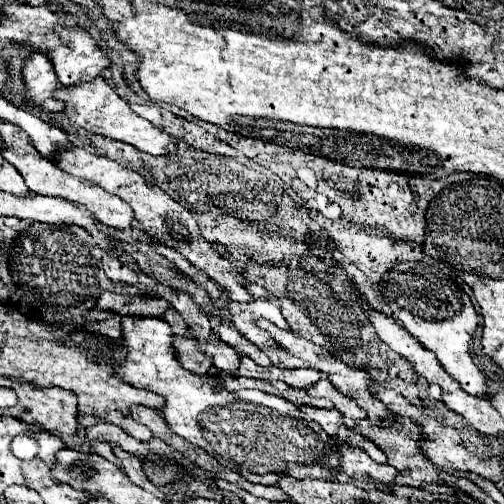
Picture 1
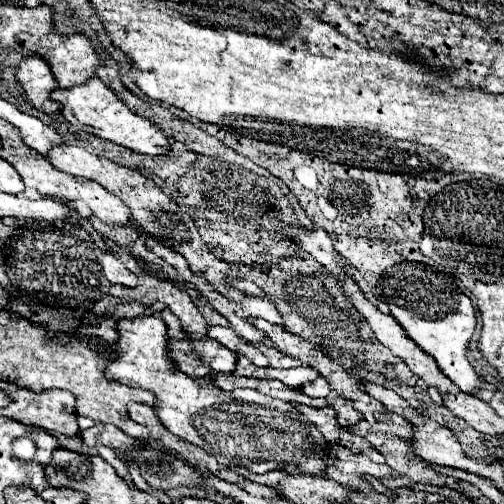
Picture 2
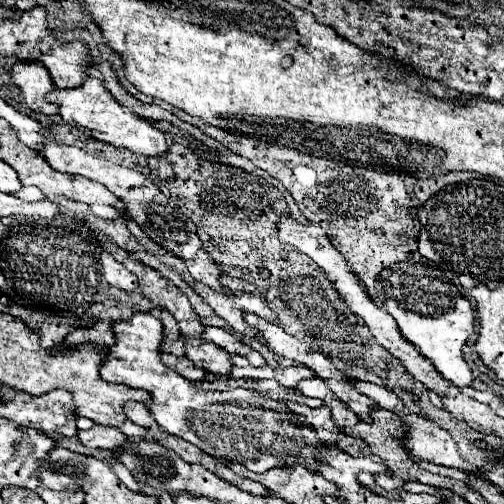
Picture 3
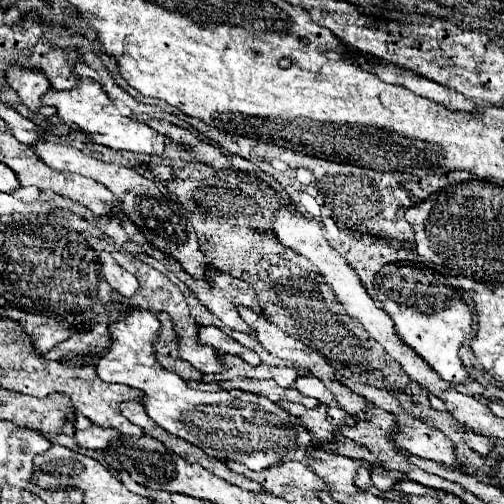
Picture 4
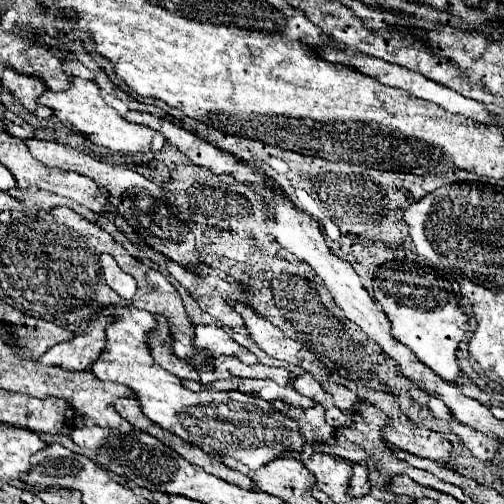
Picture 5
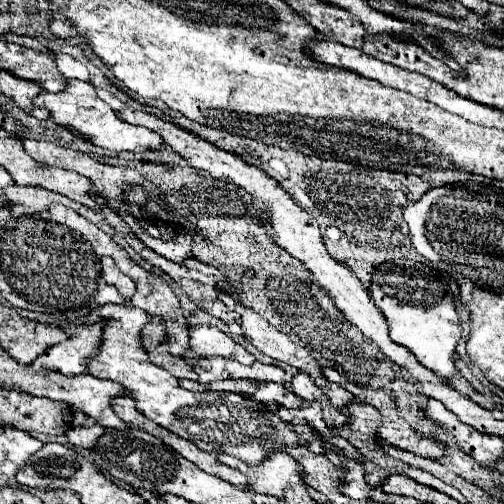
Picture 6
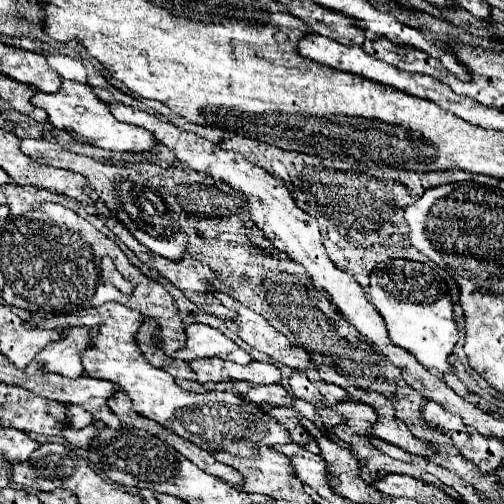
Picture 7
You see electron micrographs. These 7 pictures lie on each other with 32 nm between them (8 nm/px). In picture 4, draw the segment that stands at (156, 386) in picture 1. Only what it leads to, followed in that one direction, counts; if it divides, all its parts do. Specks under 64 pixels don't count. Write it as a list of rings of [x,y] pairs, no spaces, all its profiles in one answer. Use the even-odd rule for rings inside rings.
[[[128,308],[126,316],[122,320],[108,324],[108,334],[110,334],[112,342],[110,342],[106,354],[102,354],[102,358],[96,364],[96,374],[100,376],[100,380],[126,384],[130,388],[140,390],[142,392],[140,404],[144,406],[146,414],[158,426],[162,426],[166,432],[170,432],[170,434],[174,434],[190,444],[202,448],[208,456],[214,456],[218,460],[226,460],[226,458],[238,460],[256,472],[268,468],[268,464],[272,464],[276,460],[304,462],[306,446],[314,446],[314,442],[312,442],[312,436],[306,434],[306,430],[300,426],[298,418],[294,418],[292,414],[284,412],[280,406],[276,406],[274,402],[270,402],[268,398],[258,396],[258,394],[250,394],[250,392],[242,392],[242,390],[236,390],[236,394],[228,394],[226,390],[202,392],[202,390],[188,388],[188,384],[180,376],[164,370],[156,362],[154,338],[158,336],[158,328],[160,328],[160,322],[156,320],[156,316],[150,312],[138,310],[138,308]]]

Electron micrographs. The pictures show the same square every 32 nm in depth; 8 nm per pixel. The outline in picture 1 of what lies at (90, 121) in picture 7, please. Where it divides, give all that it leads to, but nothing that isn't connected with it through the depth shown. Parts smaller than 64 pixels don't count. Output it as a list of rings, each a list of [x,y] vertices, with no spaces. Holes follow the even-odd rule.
[[[96,76],[90,82],[82,82],[82,84],[68,86],[68,88],[60,86],[52,94],[52,98],[64,102],[64,106],[66,106],[64,114],[68,116],[68,120],[74,126],[80,126],[92,134],[100,134],[100,136],[116,140],[116,142],[126,142],[126,144],[138,148],[140,152],[146,152],[152,156],[164,156],[164,154],[172,154],[176,150],[176,138],[166,134],[164,130],[156,128],[148,120],[140,118],[138,114],[134,114],[130,110],[130,106],[116,94],[116,90],[110,84],[106,84],[106,80],[102,76]]]

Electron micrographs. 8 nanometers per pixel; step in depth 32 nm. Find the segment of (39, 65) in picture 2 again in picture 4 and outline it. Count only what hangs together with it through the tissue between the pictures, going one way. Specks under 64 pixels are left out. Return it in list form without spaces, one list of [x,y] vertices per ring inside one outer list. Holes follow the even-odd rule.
[[[8,66],[4,72],[6,84],[20,96],[20,100],[28,106],[28,110],[38,112],[40,98],[44,92],[48,92],[48,80],[44,80],[42,72],[24,72],[24,68]]]

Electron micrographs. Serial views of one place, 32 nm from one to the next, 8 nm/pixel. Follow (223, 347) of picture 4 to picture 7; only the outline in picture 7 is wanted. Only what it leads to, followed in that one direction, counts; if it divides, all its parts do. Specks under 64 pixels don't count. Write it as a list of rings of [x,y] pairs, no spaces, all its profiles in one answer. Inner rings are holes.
[[[188,324],[184,328],[186,344],[182,350],[172,354],[172,358],[194,360],[194,358],[222,358],[238,364],[248,364],[252,358],[236,346],[230,338],[226,338],[220,330],[204,326],[204,324]]]

